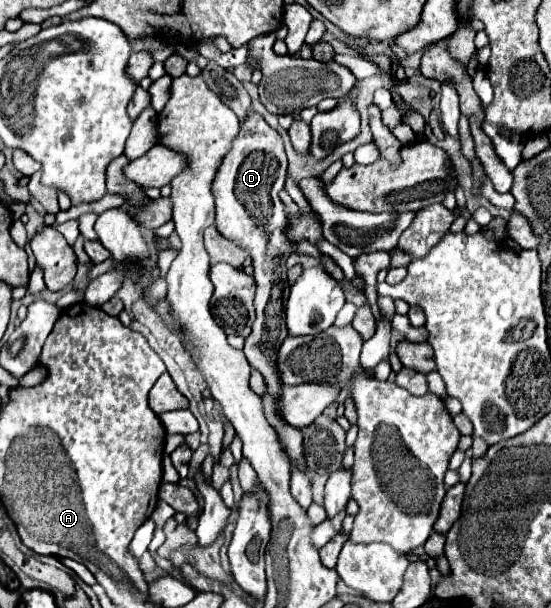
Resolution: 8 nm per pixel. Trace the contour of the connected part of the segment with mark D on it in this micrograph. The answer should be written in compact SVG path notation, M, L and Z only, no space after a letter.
M251 111L249 117L243 121L241 131L233 141L233 147L225 155L213 181L213 195L217 205L215 225L225 239L241 245L253 257L253 267L255 267L253 277L257 281L257 295L255 295L257 319L253 323L249 337L245 339L243 353L251 363L251 367L261 371L263 377L267 379L267 393L261 397L265 405L265 417L277 429L279 439L287 455L291 457L291 463L297 463L307 471L307 465L303 459L301 431L285 425L285 421L281 421L281 417L277 415L277 395L281 391L281 383L275 369L275 359L277 359L281 341L287 337L285 301L289 297L289 283L287 283L285 259L289 257L289 249L293 247L285 235L287 211L279 199L279 191L285 185L285 175L287 175L287 157L285 157L281 135L273 127L269 127L259 113Z

